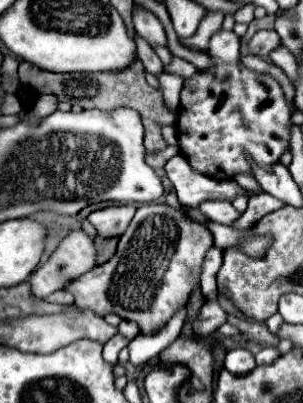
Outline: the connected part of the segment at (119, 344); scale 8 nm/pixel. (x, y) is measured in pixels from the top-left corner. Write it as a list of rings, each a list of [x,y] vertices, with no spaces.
[[[116,334],[114,338],[110,338],[106,344],[104,344],[104,360],[110,362],[110,364],[118,364],[118,352],[122,348],[126,348],[130,344],[132,338],[126,338],[122,334]]]

